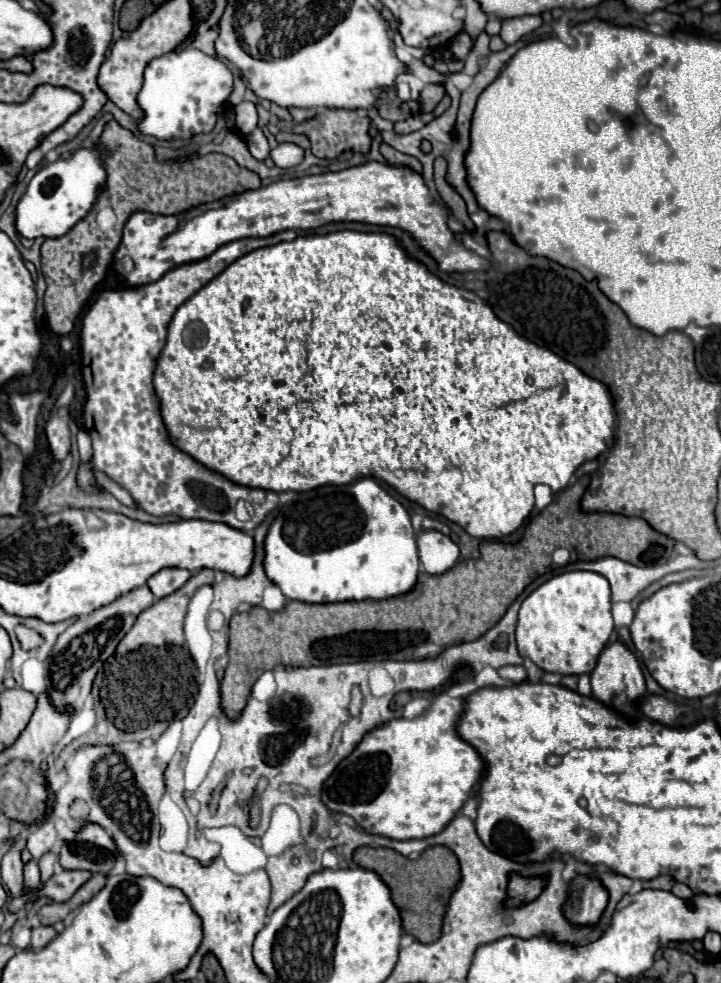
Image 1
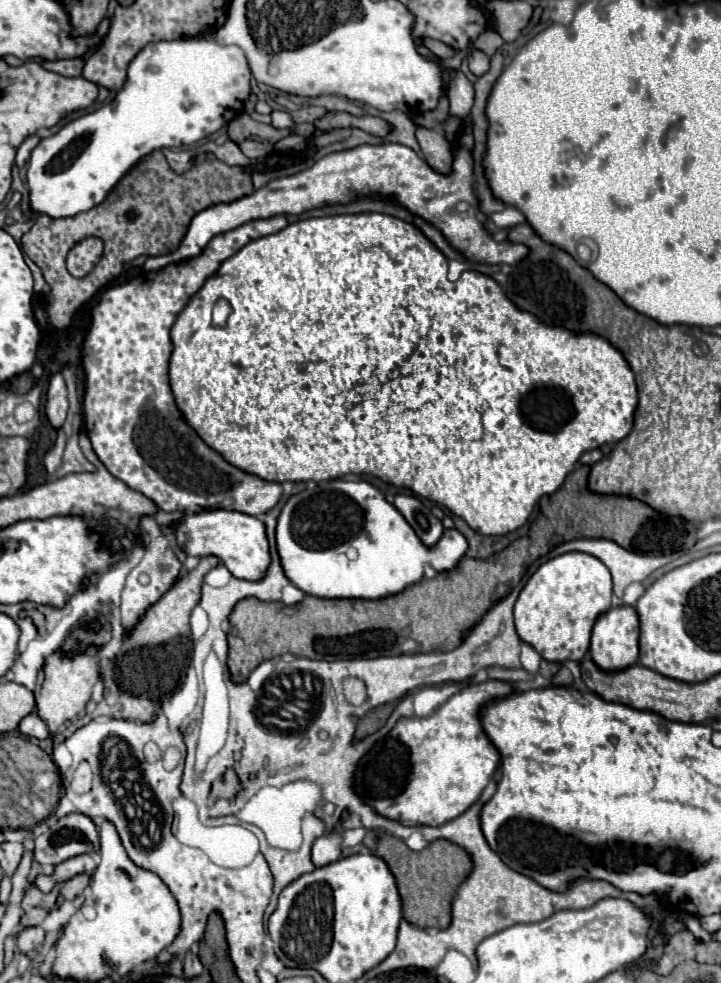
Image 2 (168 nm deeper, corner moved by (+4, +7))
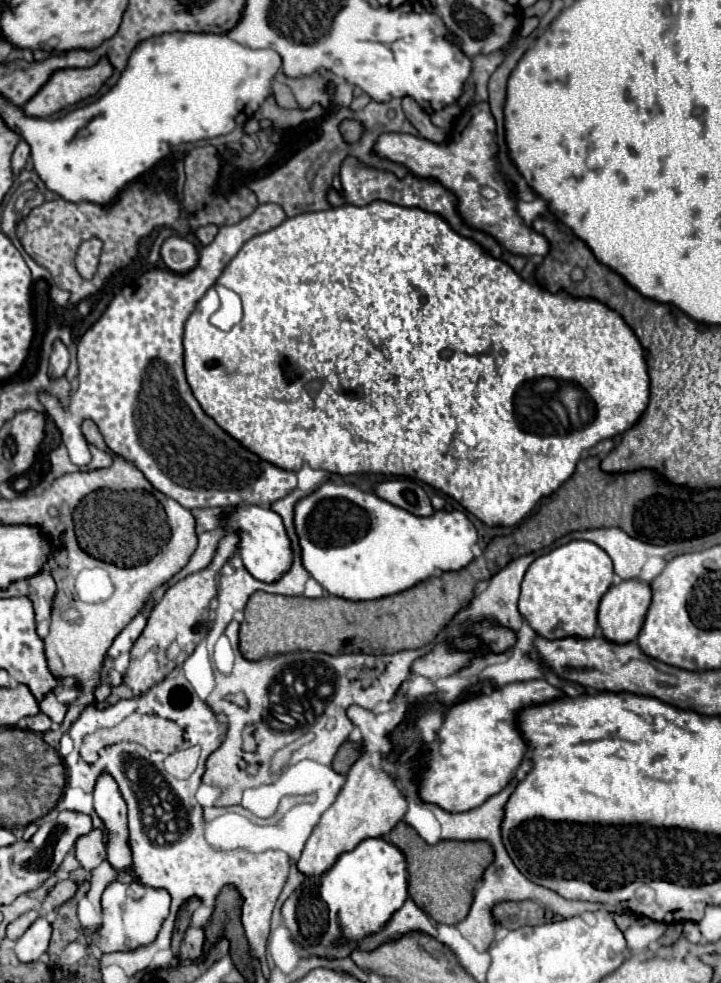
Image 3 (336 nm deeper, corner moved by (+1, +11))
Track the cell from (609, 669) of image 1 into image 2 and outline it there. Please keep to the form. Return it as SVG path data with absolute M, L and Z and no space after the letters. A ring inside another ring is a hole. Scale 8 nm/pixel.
M613 607L603 613L591 633L591 661L603 671L623 671L639 659L639 619L633 607Z

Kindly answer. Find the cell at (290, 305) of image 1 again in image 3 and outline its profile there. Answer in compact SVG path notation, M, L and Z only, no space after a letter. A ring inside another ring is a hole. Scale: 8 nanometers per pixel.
M372 201L364 207L354 207L354 205L342 205L342 207L334 207L334 209L326 209L326 211L314 211L314 213L302 213L296 217L286 219L282 225L278 225L276 229L270 229L266 233L254 235L240 251L238 255L228 263L228 267L224 269L224 273L220 275L220 285L232 289L238 293L238 297L242 299L242 307L244 307L244 317L238 325L234 325L230 331L220 331L218 327L214 327L208 319L212 315L212 311L218 309L218 299L216 299L216 291L210 289L200 303L196 305L196 311L190 315L190 319L186 321L184 327L184 365L186 365L186 377L188 383L192 387L194 397L198 399L198 403L202 405L202 409L214 417L214 421L218 421L218 425L222 425L222 429L226 429L226 433L230 433L236 441L240 441L242 445L246 445L246 449L254 451L256 455L260 455L262 459L288 469L288 471L300 471L302 465L310 465L312 469L322 469L328 473L338 473L338 475L350 475L350 473L378 473L378 475L406 475L406 477L414 477L422 483L432 485L434 489L454 497L466 511L470 511L472 515L476 515L480 521L484 521L486 525L492 527L510 527L520 523L532 509L534 505L542 499L552 495L576 469L576 463L582 455L584 449L596 445L602 439L612 439L614 435L626 431L628 427L632 427L640 415L644 413L646 405L648 405L648 389L650 389L650 379L648 379L648 365L646 365L646 349L640 345L636 333L628 327L628 323L622 319L622 315L618 315L614 309L610 309L608 305L600 303L598 299L592 297L572 297L566 291L558 291L558 293L550 293L544 287L536 285L536 283L528 283L524 281L508 263L504 263L502 259L494 259L486 249L482 249L476 241L458 235L446 221L444 217L436 215L436 213L428 213L422 211L418 207L400 207L394 203L386 203L386 201ZM282 359L288 363L288 367L294 367L294 373L298 375L296 381L288 383L284 379L282 373ZM346 389L374 389L374 393L346 393Z

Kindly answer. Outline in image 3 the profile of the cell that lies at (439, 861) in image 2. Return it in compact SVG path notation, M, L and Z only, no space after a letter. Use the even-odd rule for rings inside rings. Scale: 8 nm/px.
M404 821L398 823L388 837L408 859L408 893L414 903L436 923L456 925L462 921L470 911L476 883L482 881L484 869L494 861L492 845L488 841L440 841L438 845L428 845L416 829Z

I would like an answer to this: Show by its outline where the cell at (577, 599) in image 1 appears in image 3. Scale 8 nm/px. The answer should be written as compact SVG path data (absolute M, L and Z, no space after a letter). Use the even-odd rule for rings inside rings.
M570 541L536 557L522 581L518 609L530 627L546 637L594 637L598 631L598 603L614 577L612 559L592 541Z

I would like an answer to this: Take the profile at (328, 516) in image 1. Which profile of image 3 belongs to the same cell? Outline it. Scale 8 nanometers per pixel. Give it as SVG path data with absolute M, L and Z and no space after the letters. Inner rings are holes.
M324 483L320 489L298 501L294 525L300 537L302 561L306 571L332 595L344 599L380 599L414 587L416 583L440 573L458 571L472 559L476 529L462 511L434 511L430 517L416 517L388 501L382 501L370 491L360 491L354 485Z

